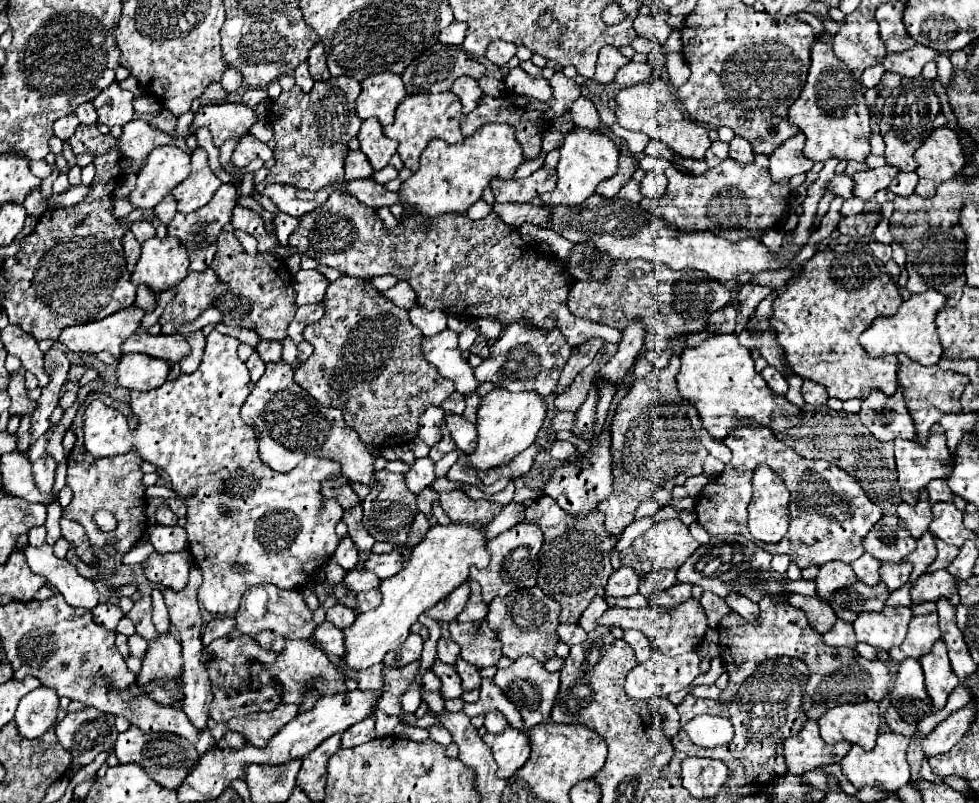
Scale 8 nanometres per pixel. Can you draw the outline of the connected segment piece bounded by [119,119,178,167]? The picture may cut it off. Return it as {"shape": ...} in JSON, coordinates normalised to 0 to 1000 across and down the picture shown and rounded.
{"shape":[[[136,148],[126,158],[126,168],[122,171],[124,178],[124,188],[126,193],[132,193],[134,200],[142,203],[144,208],[150,200],[150,191],[156,183],[164,181],[181,181],[182,174],[175,171],[173,166],[154,158],[150,151],[146,148]]]}

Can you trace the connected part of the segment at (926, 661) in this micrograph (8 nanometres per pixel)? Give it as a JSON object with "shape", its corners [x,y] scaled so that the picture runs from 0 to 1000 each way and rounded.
{"shape":[[[955,798],[951,811],[939,818],[939,826],[945,838],[945,856],[953,870],[953,880],[961,883],[967,875],[969,863],[980,853],[980,843],[973,838],[965,798]]]}

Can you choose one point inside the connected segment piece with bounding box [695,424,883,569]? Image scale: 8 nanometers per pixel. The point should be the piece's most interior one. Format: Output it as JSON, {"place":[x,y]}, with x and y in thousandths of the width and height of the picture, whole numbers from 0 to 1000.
{"place":[848,638]}

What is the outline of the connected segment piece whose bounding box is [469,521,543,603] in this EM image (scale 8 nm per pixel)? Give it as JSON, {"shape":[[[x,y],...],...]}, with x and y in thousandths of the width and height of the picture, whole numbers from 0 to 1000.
{"shape":[[[528,651],[520,661],[508,666],[497,676],[502,686],[502,701],[495,709],[481,706],[479,721],[487,724],[493,733],[493,748],[502,751],[504,743],[514,743],[520,736],[532,731],[544,731],[549,726],[549,704],[551,704],[551,684],[555,679],[555,664],[549,651]]]}

